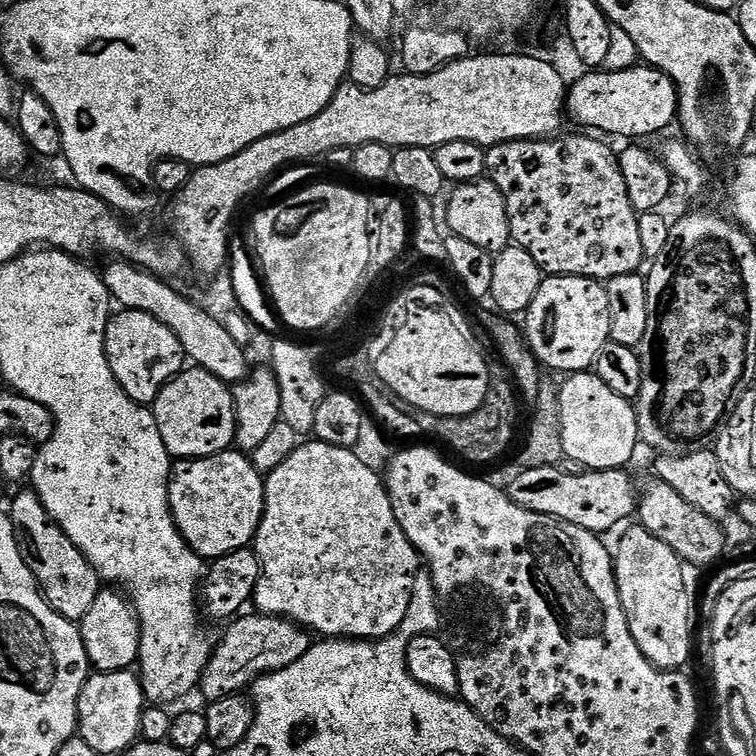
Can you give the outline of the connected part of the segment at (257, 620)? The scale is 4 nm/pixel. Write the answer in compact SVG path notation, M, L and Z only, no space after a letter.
M240 614L227 625L224 637L213 647L212 656L204 667L204 673L198 685L199 695L211 702L218 698L226 698L243 693L253 682L269 672L286 670L286 666L294 666L302 654L312 648L314 636L309 629L301 628L283 616Z

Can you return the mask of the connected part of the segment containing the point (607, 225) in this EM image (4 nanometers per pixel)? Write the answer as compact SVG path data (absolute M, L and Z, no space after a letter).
M580 134L584 136L564 136L559 138L545 138L542 140L515 140L514 142L506 142L505 144L493 144L487 149L488 157L486 158L486 176L494 182L494 186L498 186L498 190L502 194L502 198L506 202L506 214L510 218L510 230L512 231L512 239L515 247L526 250L526 254L530 254L530 258L534 258L534 262L538 262L541 272L548 276L585 276L591 280L599 280L607 282L614 278L622 278L622 274L637 274L645 267L646 261L644 259L644 251L642 250L642 237L638 234L638 222L640 221L638 213L634 210L634 206L630 206L630 194L626 194L626 178L622 178L622 170L620 169L620 162L617 153L611 152L606 145L603 144L603 139L597 138L592 134Z

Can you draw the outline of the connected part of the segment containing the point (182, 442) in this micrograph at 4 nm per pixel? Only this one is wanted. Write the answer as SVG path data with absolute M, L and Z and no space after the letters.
M195 366L185 367L162 389L150 407L158 422L158 434L162 434L162 442L168 455L173 458L216 456L233 447L236 415L232 388L206 370Z

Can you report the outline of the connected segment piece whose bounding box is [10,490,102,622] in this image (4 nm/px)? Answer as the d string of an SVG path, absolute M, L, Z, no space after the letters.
M35 492L18 493L12 500L10 515L18 550L32 571L45 602L67 620L79 622L102 591L102 581L94 566L90 566L82 550L78 550L78 546L74 546L74 542L70 542L70 538L66 538L64 531L52 521Z

